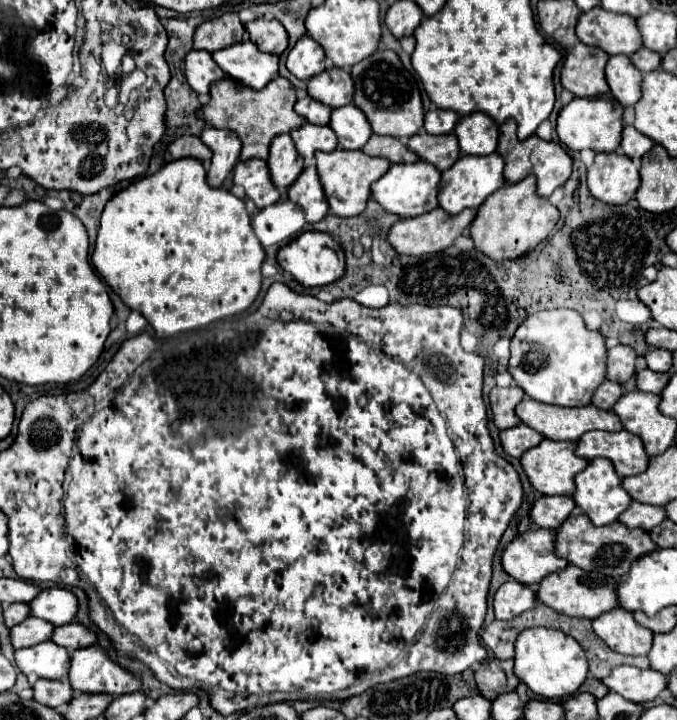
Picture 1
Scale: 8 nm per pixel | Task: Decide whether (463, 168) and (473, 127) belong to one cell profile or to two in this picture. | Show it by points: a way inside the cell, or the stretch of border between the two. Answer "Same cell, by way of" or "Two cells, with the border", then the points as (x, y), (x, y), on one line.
Two cells, with the border (461, 154), (484, 156), (490, 155), (490, 153), (497, 152)

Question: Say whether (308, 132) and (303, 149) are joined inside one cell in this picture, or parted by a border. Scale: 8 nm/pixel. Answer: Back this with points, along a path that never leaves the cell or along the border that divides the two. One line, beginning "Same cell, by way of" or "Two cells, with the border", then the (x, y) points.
Same cell, by way of (307, 141)

